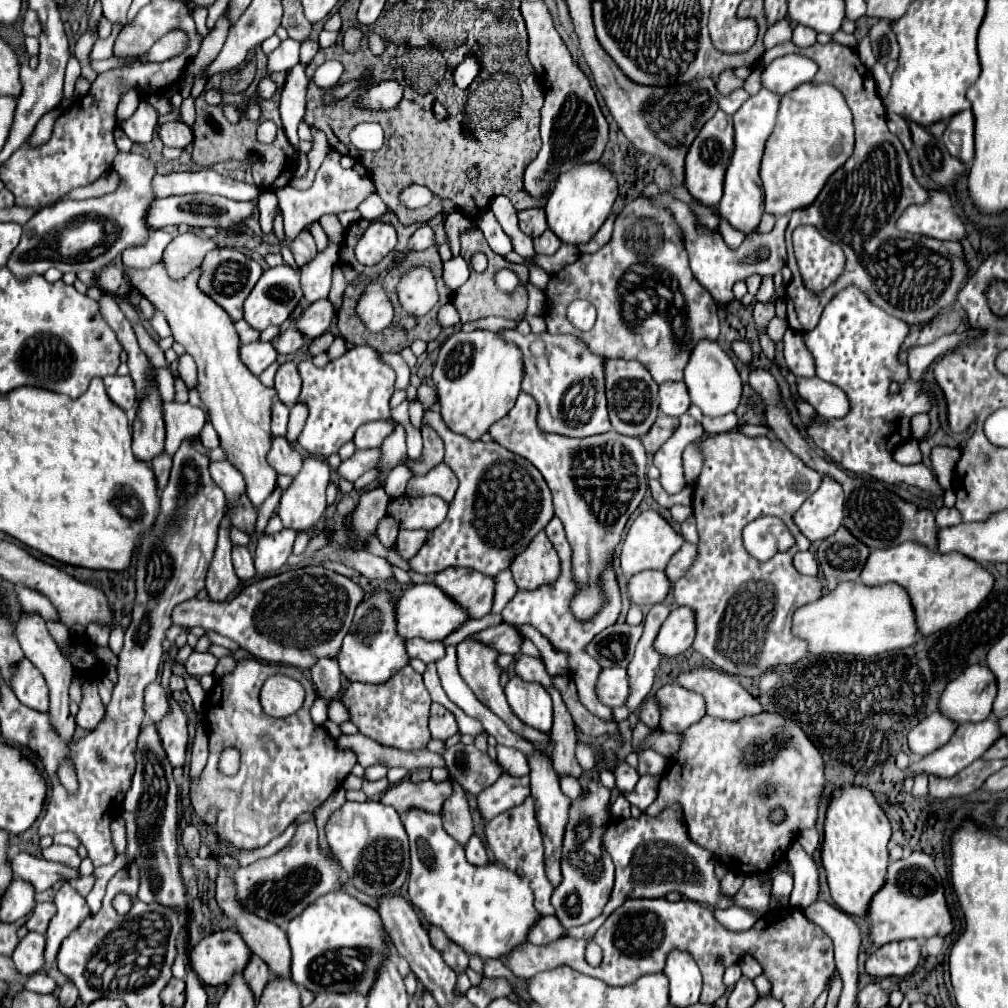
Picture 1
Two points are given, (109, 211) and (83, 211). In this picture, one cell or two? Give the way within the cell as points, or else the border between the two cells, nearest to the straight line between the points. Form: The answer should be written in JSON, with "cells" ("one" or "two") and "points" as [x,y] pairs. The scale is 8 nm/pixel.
{"cells":"one","points":[[95,207]]}

